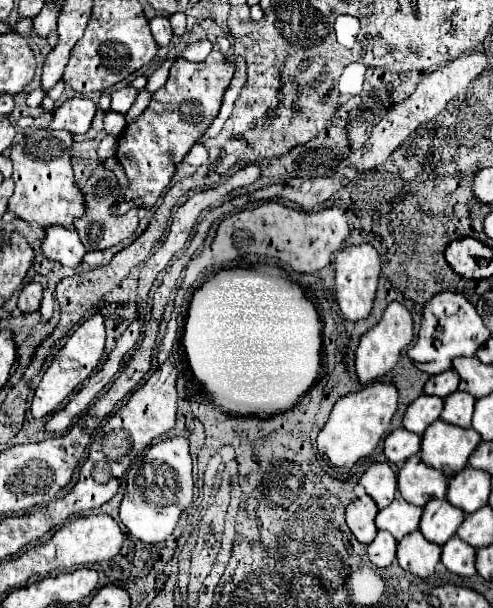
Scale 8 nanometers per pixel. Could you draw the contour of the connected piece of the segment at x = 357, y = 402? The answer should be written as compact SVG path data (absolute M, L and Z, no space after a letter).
M376 382L366 386L360 392L352 392L342 396L332 412L324 428L320 430L316 438L316 446L320 456L332 466L332 468L352 468L360 458L366 458L384 436L386 428L390 426L390 420L398 406L398 390L392 384Z

